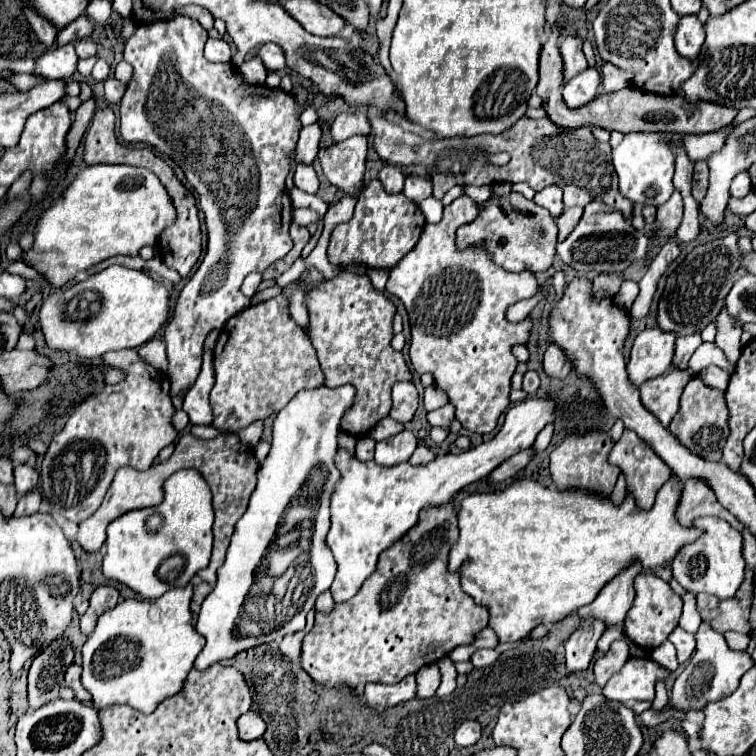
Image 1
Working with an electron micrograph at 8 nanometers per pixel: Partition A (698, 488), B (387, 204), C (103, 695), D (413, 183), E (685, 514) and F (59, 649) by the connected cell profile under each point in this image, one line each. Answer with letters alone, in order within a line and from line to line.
A E
B
C
D
F

